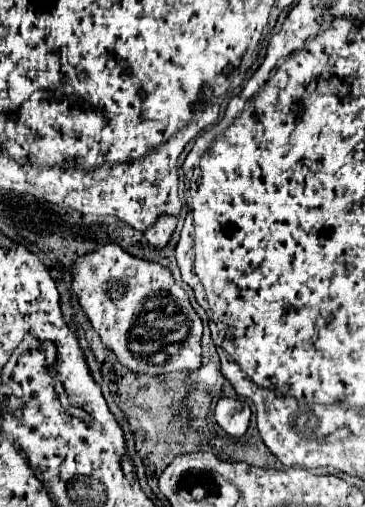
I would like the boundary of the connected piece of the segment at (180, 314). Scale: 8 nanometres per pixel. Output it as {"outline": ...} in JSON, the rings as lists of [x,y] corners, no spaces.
{"outline":[[[105,243],[91,253],[81,255],[71,265],[73,291],[79,299],[83,313],[89,323],[101,337],[101,343],[109,347],[109,351],[117,357],[117,361],[133,373],[145,375],[165,375],[173,371],[195,371],[201,367],[201,333],[203,323],[191,301],[187,291],[175,283],[173,273],[155,263],[129,255],[117,243]]]}

